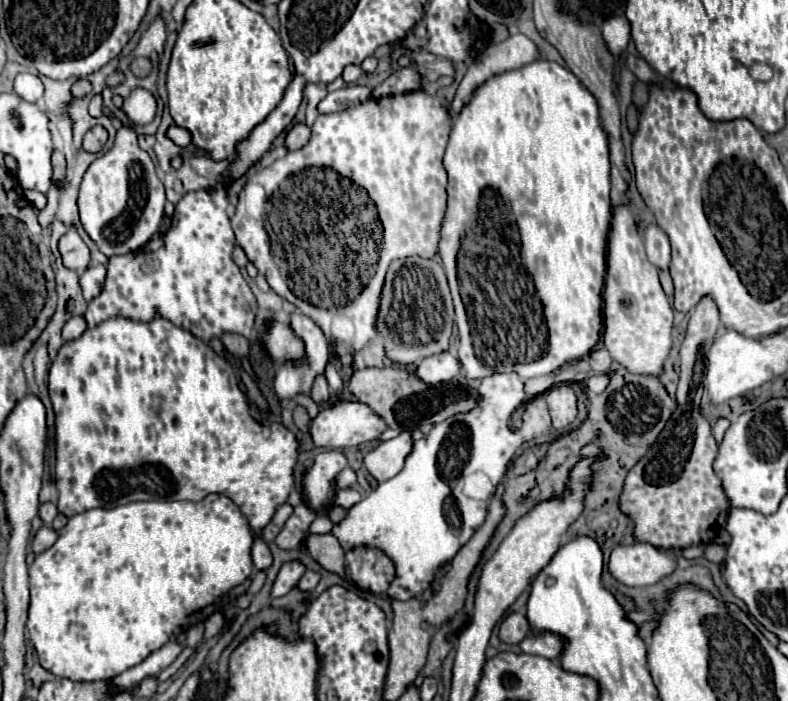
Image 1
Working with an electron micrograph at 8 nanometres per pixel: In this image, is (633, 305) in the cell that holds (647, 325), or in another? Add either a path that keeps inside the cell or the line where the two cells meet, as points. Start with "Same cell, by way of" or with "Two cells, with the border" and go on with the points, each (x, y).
Same cell, by way of (642, 314)

